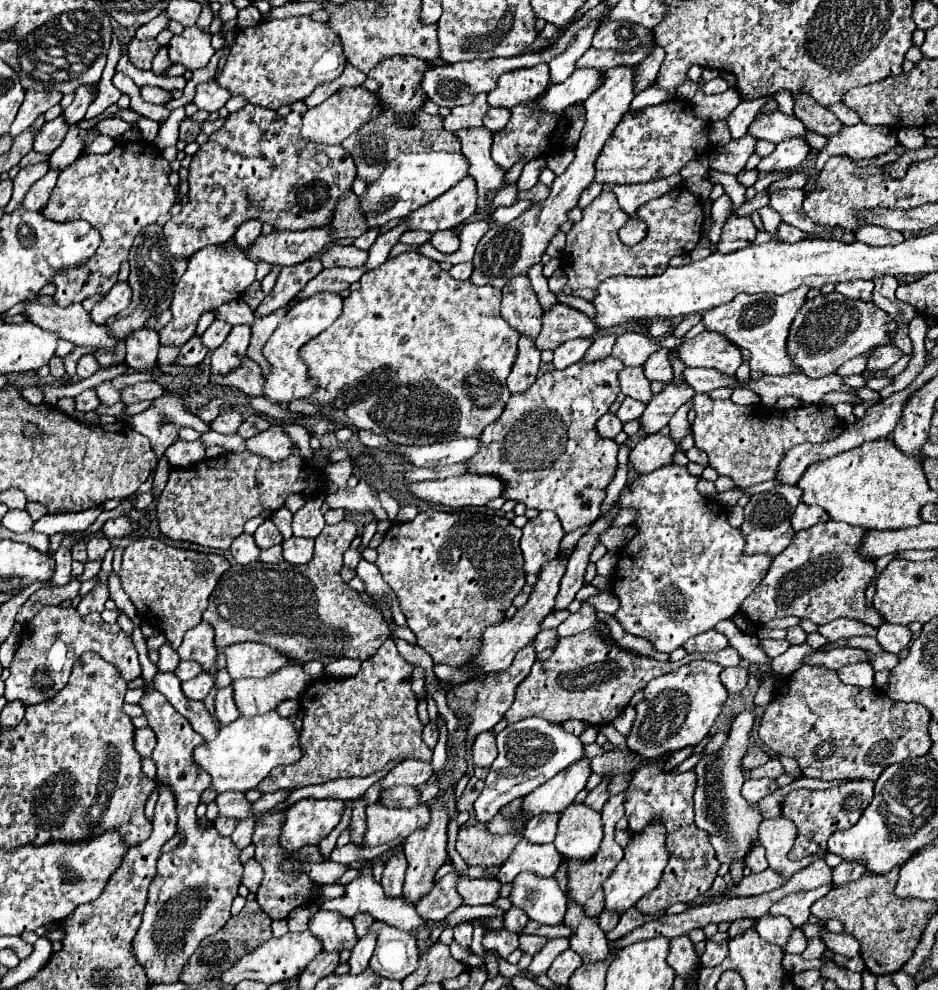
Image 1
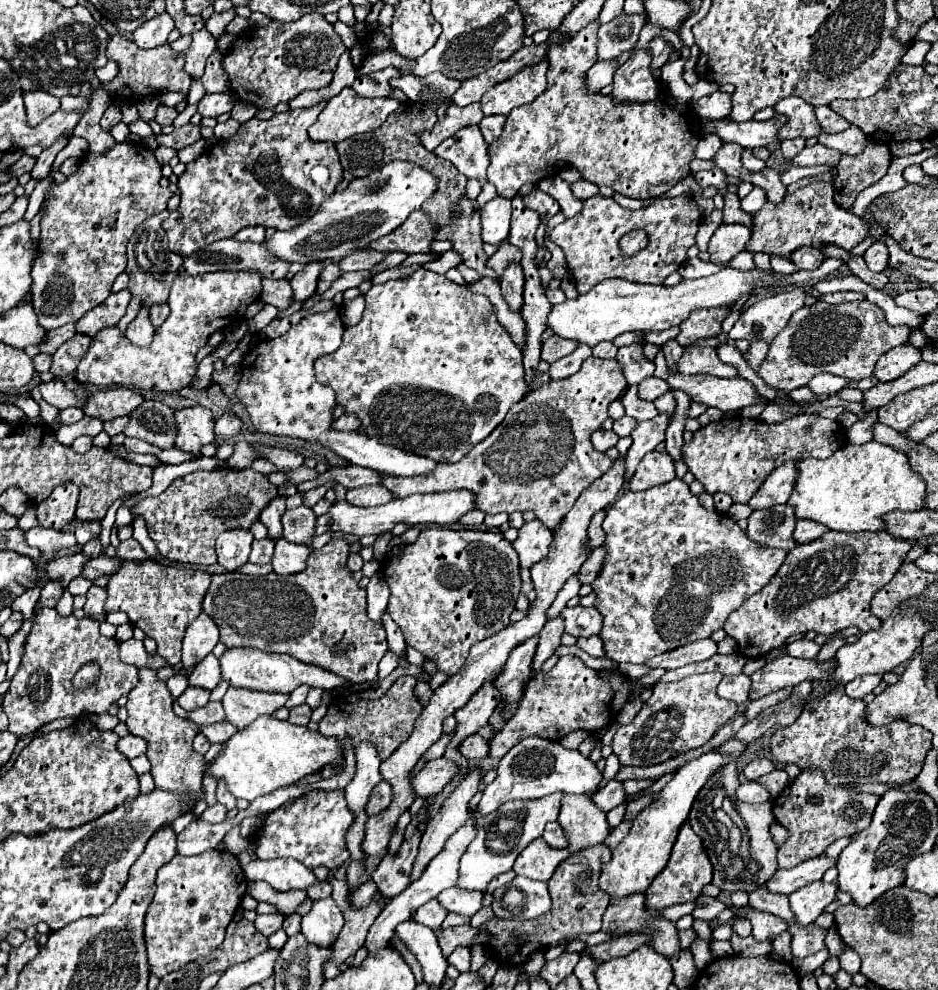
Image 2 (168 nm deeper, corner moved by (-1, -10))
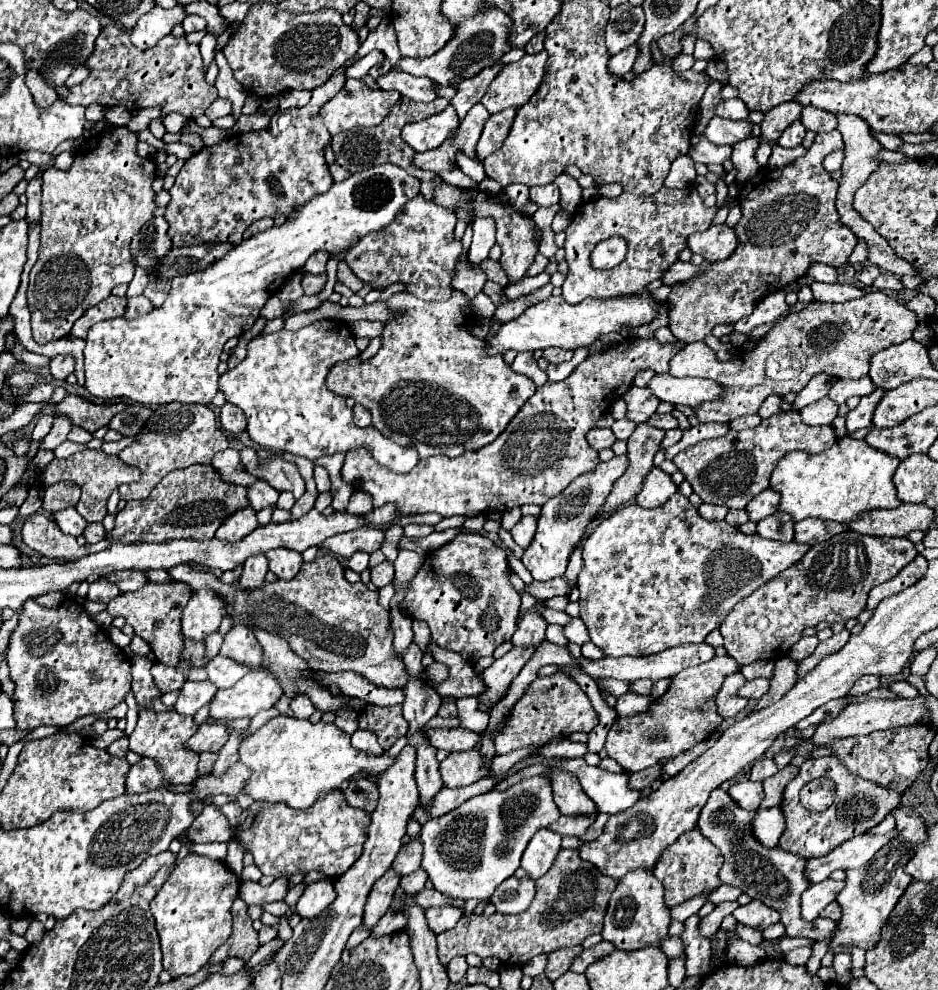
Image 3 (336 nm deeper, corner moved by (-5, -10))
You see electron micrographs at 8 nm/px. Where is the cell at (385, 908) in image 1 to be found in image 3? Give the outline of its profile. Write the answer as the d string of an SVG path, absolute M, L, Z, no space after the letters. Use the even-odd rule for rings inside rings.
M356 730L352 734L352 746L362 750L362 752L368 752L368 754L382 754L384 752L380 748L380 744L376 742L376 736L368 730Z

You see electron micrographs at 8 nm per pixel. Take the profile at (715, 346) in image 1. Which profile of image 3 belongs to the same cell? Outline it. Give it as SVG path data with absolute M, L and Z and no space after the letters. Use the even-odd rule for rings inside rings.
M868 292L846 304L812 302L808 308L778 322L752 350L738 350L726 362L720 362L714 350L704 342L686 344L684 350L672 358L670 372L678 378L698 376L718 382L724 388L722 396L702 402L692 410L698 422L730 422L740 416L756 414L770 394L798 394L816 374L828 374L832 378L868 376L872 354L912 338L914 328L916 314L884 292Z

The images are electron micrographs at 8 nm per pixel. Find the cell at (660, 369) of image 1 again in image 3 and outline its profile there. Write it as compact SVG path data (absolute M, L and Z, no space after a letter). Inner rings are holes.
M632 386L622 398L624 398L626 406L628 406L626 418L632 420L634 424L646 422L656 412L656 408L660 404L660 402L656 402L654 394L650 394L650 390L636 388L636 386Z

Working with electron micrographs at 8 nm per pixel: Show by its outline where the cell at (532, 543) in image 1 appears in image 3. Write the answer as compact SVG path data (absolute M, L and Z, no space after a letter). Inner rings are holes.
M522 516L522 520L516 526L512 526L512 530L510 530L514 542L520 544L522 548L526 548L534 538L534 526L536 524L538 524L536 516Z

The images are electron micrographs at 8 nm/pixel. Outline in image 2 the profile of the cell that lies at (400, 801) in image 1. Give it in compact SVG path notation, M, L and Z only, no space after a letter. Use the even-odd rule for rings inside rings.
M384 780L380 782L376 788L374 788L374 794L370 796L370 806L368 806L368 814L370 816L376 816L380 812L384 812L394 800L394 792L392 792L392 786Z

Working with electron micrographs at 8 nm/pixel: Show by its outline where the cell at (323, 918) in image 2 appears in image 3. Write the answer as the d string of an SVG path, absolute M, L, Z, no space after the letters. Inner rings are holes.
M324 878L306 886L304 894L296 904L296 912L302 918L314 918L322 914L322 910L326 910L330 902L334 902L334 886L332 886L332 878Z

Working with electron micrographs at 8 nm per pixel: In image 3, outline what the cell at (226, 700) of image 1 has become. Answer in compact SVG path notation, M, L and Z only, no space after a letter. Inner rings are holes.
M202 724L184 744L186 750L192 750L196 754L200 752L220 752L220 748L226 744L228 738L228 726L224 724Z

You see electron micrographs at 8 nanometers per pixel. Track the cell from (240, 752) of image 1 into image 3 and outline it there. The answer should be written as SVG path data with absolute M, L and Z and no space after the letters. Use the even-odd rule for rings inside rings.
M280 714L242 740L240 762L252 770L244 792L254 800L282 802L290 808L308 808L318 796L342 788L342 784L352 780L358 772L366 772L370 780L376 780L394 764L394 758L386 752L378 756L362 754L362 750L356 750L350 744L350 736L334 724L312 724L310 720Z

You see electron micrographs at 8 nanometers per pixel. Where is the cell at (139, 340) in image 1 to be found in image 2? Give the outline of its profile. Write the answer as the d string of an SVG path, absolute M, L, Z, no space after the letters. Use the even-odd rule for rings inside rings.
M140 310L140 314L136 316L136 320L128 326L126 330L126 338L134 344L134 346L150 346L152 344L152 336L154 336L154 328L150 326L148 320L148 310Z

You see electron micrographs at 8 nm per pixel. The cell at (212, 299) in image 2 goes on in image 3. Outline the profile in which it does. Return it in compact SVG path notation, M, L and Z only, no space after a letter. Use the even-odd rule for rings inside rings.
M382 164L362 170L340 184L332 184L328 192L318 194L316 198L306 202L282 226L272 226L266 232L254 234L254 238L248 238L242 244L234 246L228 254L224 254L224 258L204 270L172 278L170 294L160 308L154 308L146 316L134 320L114 318L94 324L88 330L84 348L86 390L102 400L120 398L136 404L210 404L210 400L218 392L216 366L220 362L224 344L230 338L242 336L254 326L254 322L260 318L260 310L266 304L266 298L270 298L294 270L302 268L308 256L312 256L316 250L326 250L328 254L338 256L346 252L354 242L358 242L358 238L362 238L364 234L386 228L394 220L394 214L398 214L398 210L418 192L418 180L400 166Z

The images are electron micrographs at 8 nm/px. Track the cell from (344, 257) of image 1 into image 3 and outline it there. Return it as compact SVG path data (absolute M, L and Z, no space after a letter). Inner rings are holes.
M304 274L302 278L302 288L304 288L304 294L306 296L314 296L318 294L326 284L326 274Z

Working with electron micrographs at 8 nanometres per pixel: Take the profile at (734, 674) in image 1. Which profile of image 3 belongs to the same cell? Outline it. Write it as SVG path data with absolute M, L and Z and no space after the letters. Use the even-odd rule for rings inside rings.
M740 672L730 674L730 676L724 680L722 690L720 690L718 696L716 696L716 712L718 712L724 720L734 718L734 716L748 704L746 698L738 698L738 694L736 694L738 688L740 688L744 682L746 682L746 680L742 678Z

